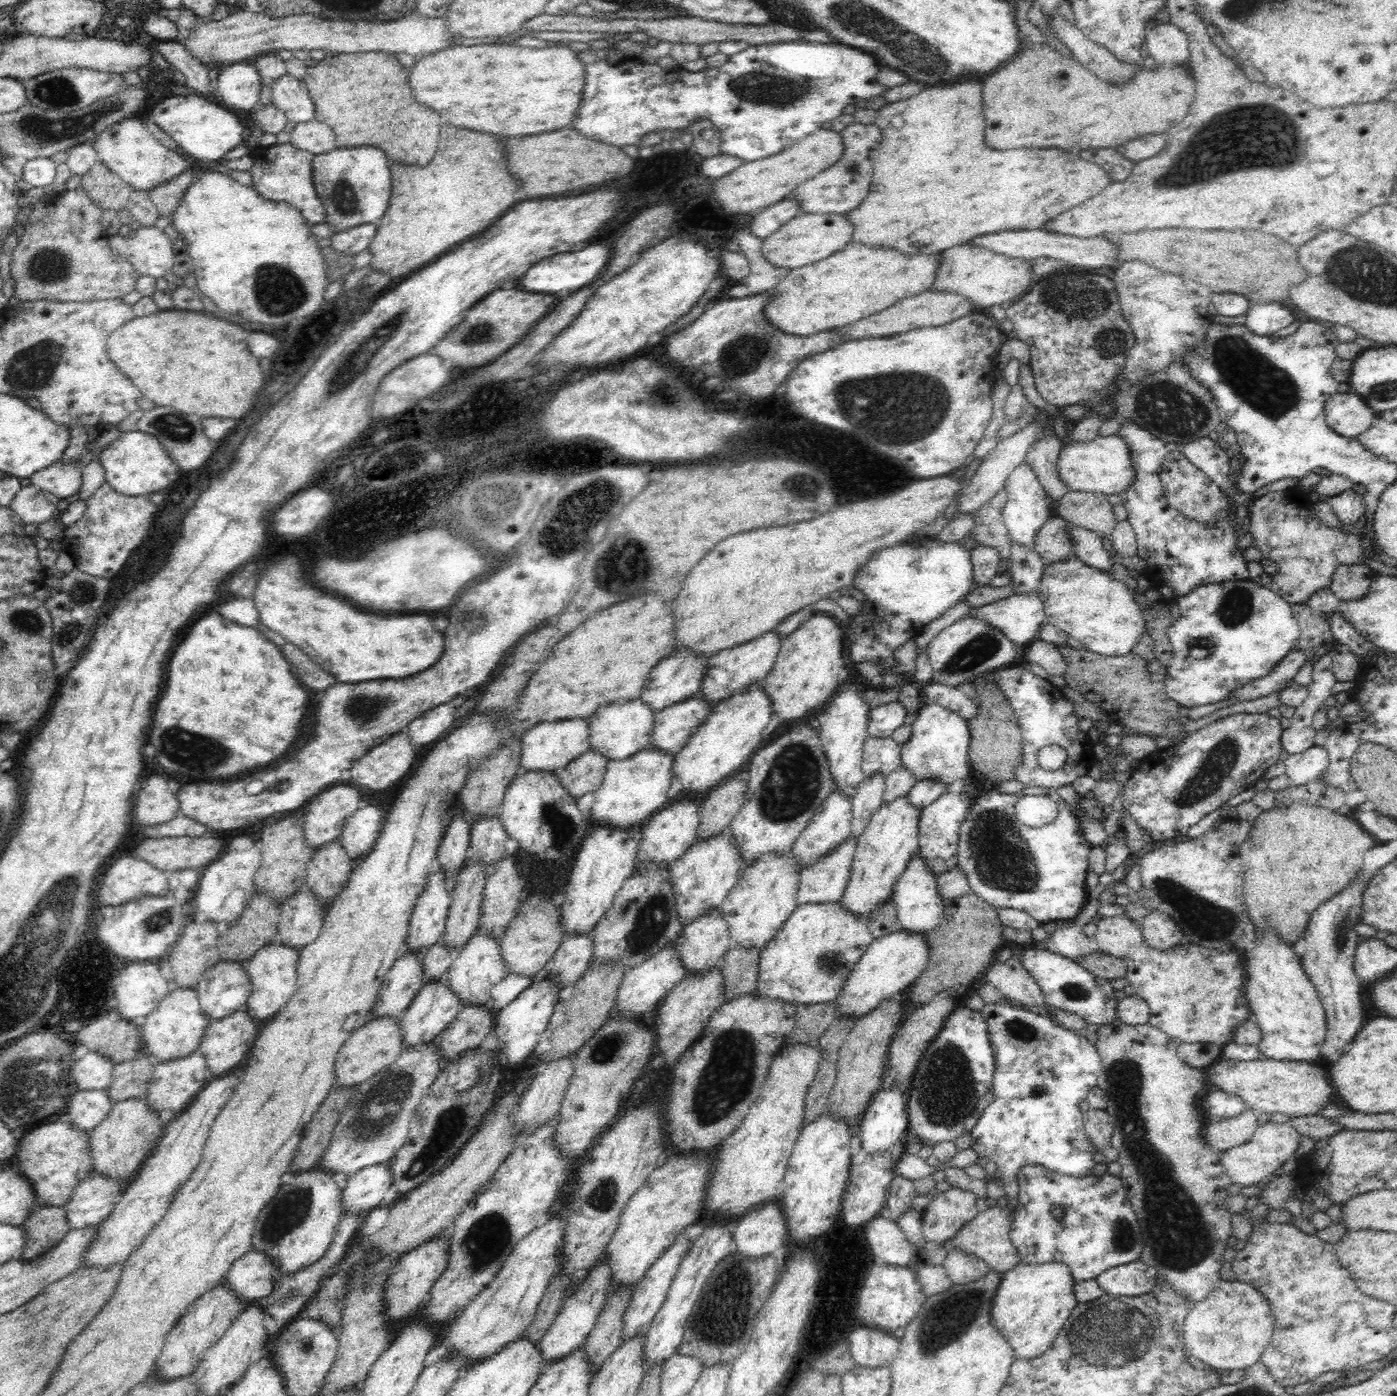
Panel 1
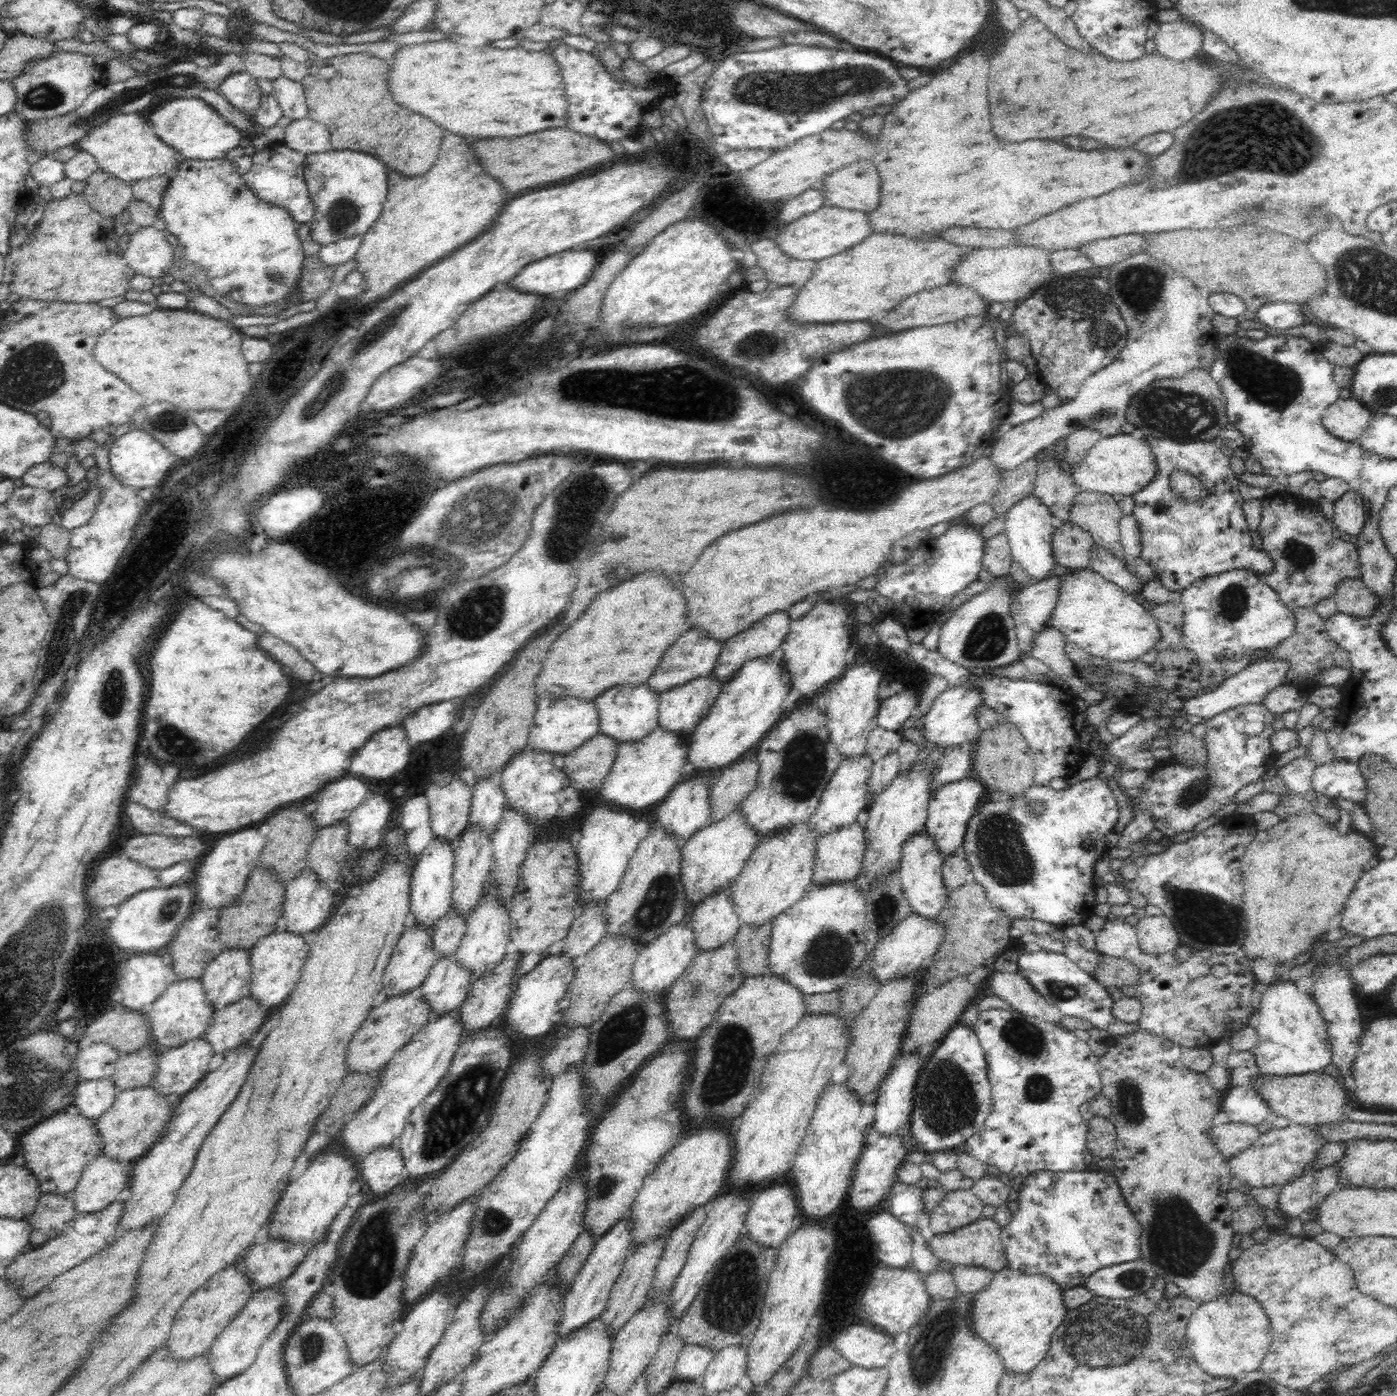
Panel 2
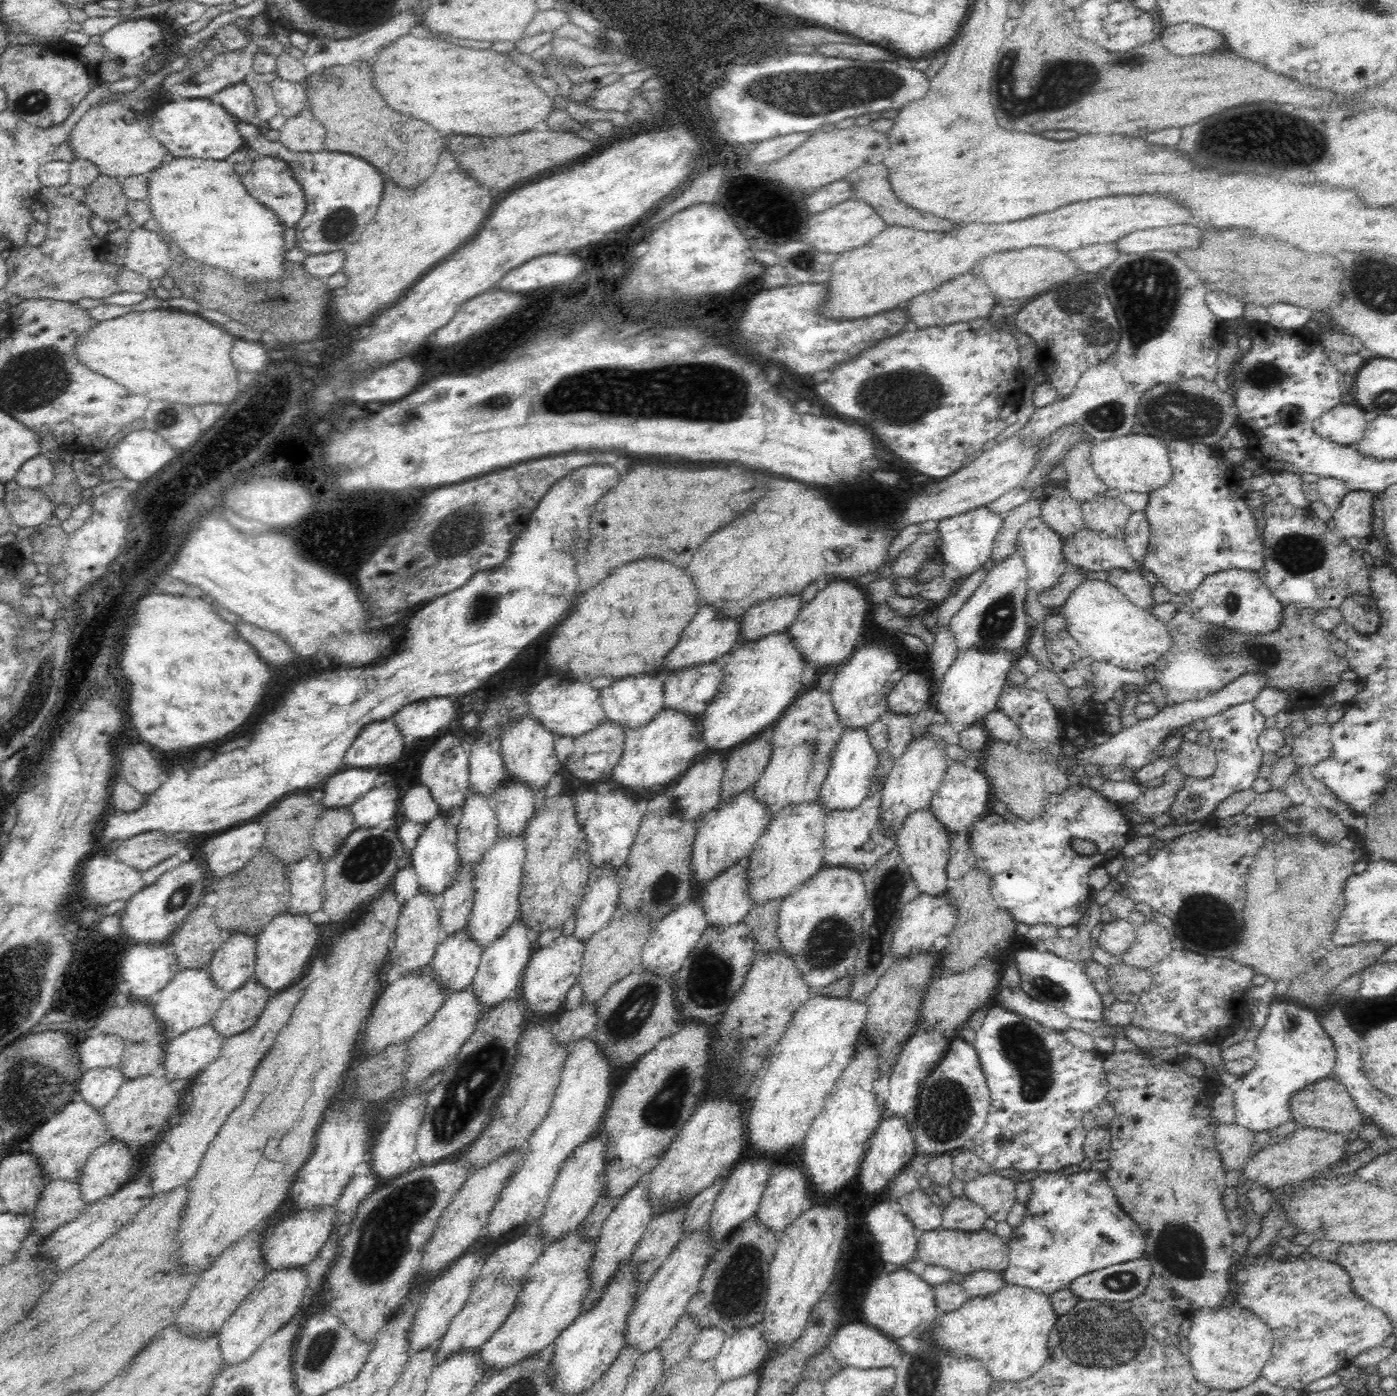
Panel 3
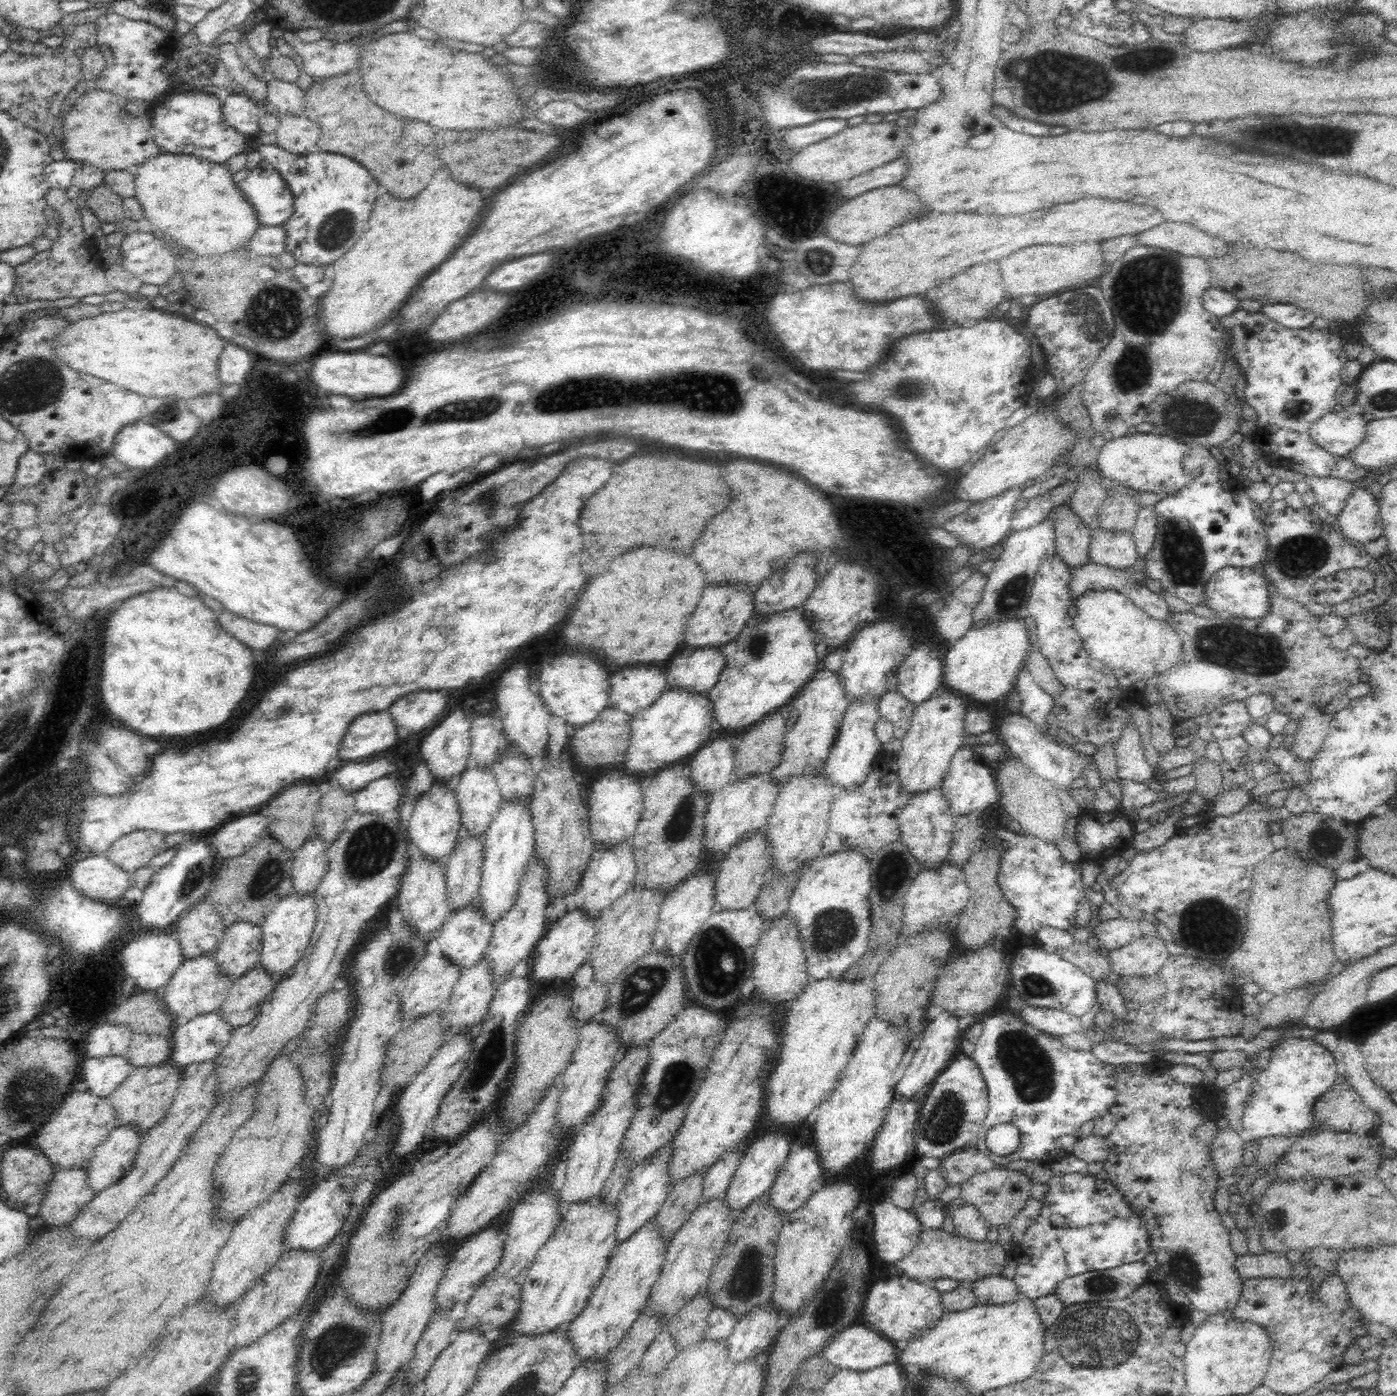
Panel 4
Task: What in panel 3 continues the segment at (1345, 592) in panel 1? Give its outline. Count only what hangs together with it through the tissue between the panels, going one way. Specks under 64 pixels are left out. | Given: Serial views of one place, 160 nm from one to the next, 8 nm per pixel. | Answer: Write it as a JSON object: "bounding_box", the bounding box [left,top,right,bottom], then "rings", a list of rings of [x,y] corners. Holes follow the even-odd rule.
{"bounding_box":[1339,594,1380,634],"rings":[[[1361,594],[1346,596],[1339,610],[1343,622],[1360,634],[1374,634],[1380,626],[1380,611],[1372,597],[1364,597]]]}

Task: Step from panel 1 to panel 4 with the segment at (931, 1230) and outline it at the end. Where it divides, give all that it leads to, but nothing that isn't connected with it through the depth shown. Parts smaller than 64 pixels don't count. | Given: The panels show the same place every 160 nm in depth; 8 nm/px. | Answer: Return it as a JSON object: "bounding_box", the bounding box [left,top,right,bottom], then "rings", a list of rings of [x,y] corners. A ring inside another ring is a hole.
{"bounding_box":[952,1204,990,1242],"rings":[[[962,1204],[952,1208],[952,1222],[955,1234],[974,1242],[982,1242],[990,1232],[990,1225],[980,1211],[972,1204]]]}

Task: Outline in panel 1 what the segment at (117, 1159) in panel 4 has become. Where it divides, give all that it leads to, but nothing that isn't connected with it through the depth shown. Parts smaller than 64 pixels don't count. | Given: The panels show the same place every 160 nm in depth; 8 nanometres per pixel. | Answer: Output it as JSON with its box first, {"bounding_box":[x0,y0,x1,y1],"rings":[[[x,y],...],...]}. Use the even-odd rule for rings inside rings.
{"bounding_box":[65,1170,125,1228],"rings":[[[92,1170],[74,1189],[65,1204],[70,1228],[99,1226],[110,1216],[125,1190],[124,1183]]]}

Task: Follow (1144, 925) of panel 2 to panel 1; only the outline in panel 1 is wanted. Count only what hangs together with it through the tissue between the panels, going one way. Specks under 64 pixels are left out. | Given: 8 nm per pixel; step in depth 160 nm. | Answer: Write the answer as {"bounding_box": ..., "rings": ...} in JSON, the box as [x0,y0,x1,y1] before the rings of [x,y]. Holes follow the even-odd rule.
{"bounding_box":[1140,911,1185,949],"rings":[[[1149,911],[1140,921],[1144,941],[1152,949],[1172,949],[1179,946],[1185,936],[1175,920],[1164,912]]]}

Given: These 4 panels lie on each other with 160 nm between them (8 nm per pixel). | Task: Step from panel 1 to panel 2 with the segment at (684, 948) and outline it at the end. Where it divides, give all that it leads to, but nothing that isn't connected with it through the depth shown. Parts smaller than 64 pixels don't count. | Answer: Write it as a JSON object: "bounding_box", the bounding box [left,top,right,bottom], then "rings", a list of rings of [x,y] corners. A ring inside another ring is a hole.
{"bounding_box":[691,888,741,951],"rings":[[[730,888],[722,889],[696,904],[691,928],[695,931],[697,951],[722,946],[735,938],[741,928],[730,894]]]}

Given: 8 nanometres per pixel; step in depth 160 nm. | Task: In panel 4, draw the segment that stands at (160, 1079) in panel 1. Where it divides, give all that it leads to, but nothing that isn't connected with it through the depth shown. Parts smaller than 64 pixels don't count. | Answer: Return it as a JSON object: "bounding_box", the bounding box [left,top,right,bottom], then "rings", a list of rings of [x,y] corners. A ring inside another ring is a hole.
{"bounding_box":[170,1011,233,1070],"rings":[[[219,1011],[196,1015],[188,1022],[174,1027],[170,1059],[181,1070],[192,1062],[212,1061],[228,1044],[233,1029],[222,1019]]]}

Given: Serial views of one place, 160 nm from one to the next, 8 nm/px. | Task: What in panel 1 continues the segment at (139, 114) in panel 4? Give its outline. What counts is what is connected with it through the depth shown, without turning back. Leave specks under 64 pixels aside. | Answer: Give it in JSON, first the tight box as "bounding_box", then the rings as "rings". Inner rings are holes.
{"bounding_box":[92,117,193,191],"rings":[[[127,117],[106,127],[92,140],[92,143],[96,149],[98,161],[118,174],[124,186],[149,191],[159,184],[171,181],[175,176],[192,168],[193,164],[182,152],[164,147],[146,126],[146,121]]]}

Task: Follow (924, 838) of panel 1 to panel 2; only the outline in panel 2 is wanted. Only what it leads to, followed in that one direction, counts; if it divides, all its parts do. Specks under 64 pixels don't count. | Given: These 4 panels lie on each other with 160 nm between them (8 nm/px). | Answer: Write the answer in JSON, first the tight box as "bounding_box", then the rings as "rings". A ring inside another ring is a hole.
{"bounding_box":[925,775,986,858],"rings":[[[971,775],[938,787],[931,796],[925,831],[935,840],[936,847],[944,858],[952,856],[951,854],[964,843],[969,821],[976,815],[980,801],[986,796],[985,789],[986,786]]]}

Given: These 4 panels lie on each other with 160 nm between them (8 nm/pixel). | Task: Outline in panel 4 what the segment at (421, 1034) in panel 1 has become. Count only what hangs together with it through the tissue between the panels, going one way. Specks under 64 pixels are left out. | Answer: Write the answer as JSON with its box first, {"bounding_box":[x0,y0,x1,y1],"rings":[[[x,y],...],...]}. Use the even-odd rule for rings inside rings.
{"bounding_box":[436,901,493,970],"rings":[[[476,901],[469,907],[450,912],[436,939],[444,957],[464,970],[482,958],[492,936],[493,924]]]}

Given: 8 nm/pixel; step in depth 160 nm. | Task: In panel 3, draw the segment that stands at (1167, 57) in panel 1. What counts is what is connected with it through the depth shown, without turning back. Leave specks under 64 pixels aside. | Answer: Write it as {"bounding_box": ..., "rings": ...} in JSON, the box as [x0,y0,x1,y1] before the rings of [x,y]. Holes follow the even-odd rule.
{"bounding_box":[1160,23,1224,56],"rings":[[[1192,23],[1168,25],[1160,39],[1172,54],[1178,56],[1210,54],[1224,43],[1224,37],[1218,31]]]}

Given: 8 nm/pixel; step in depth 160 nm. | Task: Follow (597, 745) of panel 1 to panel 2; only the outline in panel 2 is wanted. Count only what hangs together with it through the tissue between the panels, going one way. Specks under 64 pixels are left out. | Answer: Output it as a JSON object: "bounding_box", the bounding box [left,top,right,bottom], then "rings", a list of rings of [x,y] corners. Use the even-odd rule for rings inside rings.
{"bounding_box":[594,683,659,744],"rings":[[[648,683],[640,686],[612,686],[594,700],[598,709],[598,732],[610,736],[618,744],[636,742],[652,732],[659,725],[659,696]]]}

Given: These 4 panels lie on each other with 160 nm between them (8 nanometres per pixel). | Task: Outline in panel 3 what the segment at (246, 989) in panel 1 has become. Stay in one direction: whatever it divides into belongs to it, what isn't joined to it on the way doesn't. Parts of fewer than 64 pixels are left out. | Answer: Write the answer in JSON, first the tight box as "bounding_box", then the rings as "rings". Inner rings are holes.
{"bounding_box":[208,934,256,994],"rings":[[[231,934],[208,963],[210,979],[230,994],[255,974],[256,937]]]}

